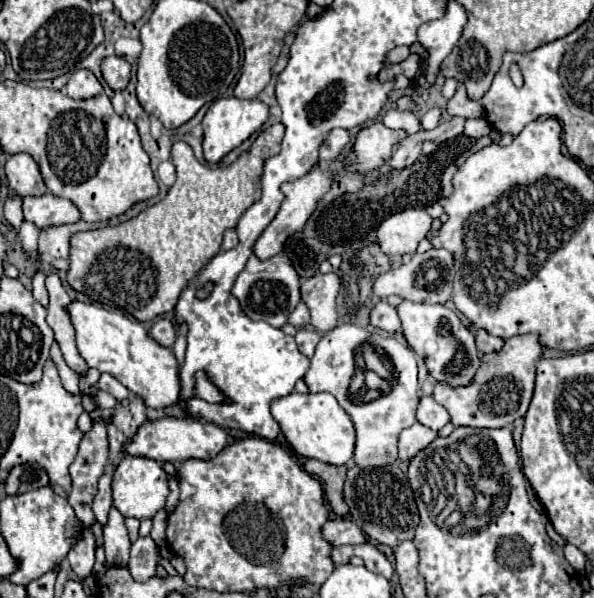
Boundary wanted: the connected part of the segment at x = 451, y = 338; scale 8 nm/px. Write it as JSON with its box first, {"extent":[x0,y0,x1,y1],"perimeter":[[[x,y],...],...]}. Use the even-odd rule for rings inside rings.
{"extent":[398,300,480,386],"perimeter":[[[404,300],[398,306],[398,314],[402,320],[402,334],[408,346],[424,360],[438,362],[428,366],[428,372],[436,378],[436,382],[448,382],[448,386],[468,386],[480,368],[480,356],[476,348],[474,334],[468,330],[466,324],[458,318],[458,314],[442,304],[418,304]],[[458,352],[458,364],[448,364]]]}

